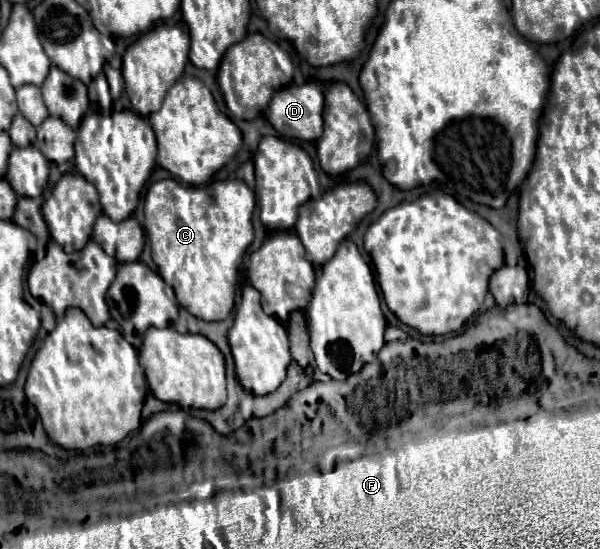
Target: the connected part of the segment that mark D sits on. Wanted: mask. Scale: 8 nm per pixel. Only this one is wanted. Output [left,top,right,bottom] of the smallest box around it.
[265,81,324,140]

